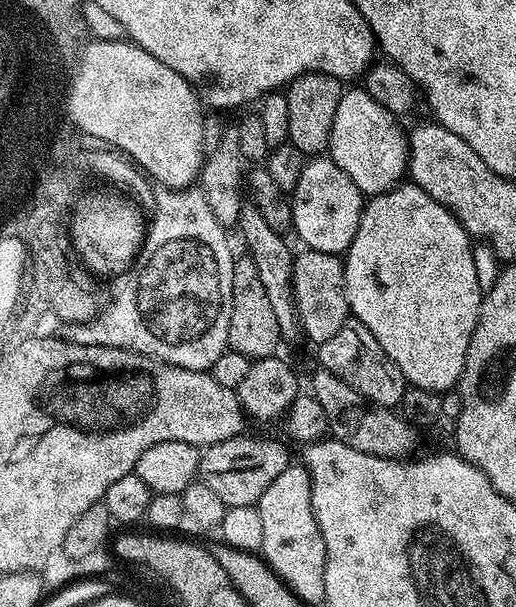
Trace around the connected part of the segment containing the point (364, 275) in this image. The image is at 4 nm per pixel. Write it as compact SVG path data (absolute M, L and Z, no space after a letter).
M402 182L390 192L380 192L366 203L361 217L359 218L359 230L355 230L355 238L351 242L349 251L344 253L343 263L345 266L345 297L349 303L352 319L358 320L383 346L387 358L393 363L406 381L414 388L426 388L438 394L456 389L457 380L463 374L463 362L467 358L467 346L471 342L471 334L477 325L479 310L481 309L481 297L483 295L483 284L477 277L477 260L473 257L474 245L471 237L461 223L453 217L448 208L444 208L435 198L431 198L422 190L418 184Z

